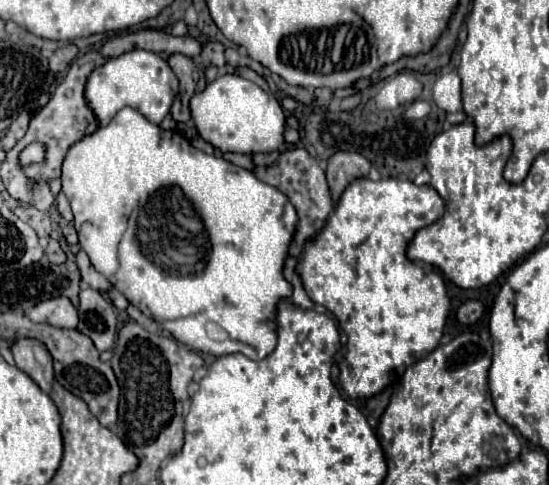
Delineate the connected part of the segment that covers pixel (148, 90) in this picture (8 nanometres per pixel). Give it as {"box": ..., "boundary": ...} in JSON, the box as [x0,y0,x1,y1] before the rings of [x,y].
{"box":[87,49,179,127],"boundary":[[[133,49],[109,59],[105,65],[91,71],[91,77],[87,79],[87,103],[91,105],[91,109],[95,109],[95,117],[99,117],[99,127],[109,125],[115,113],[123,107],[133,107],[143,113],[143,117],[147,117],[151,123],[159,125],[169,113],[173,99],[177,97],[177,85],[179,83],[175,73],[161,55],[145,49]]]}

